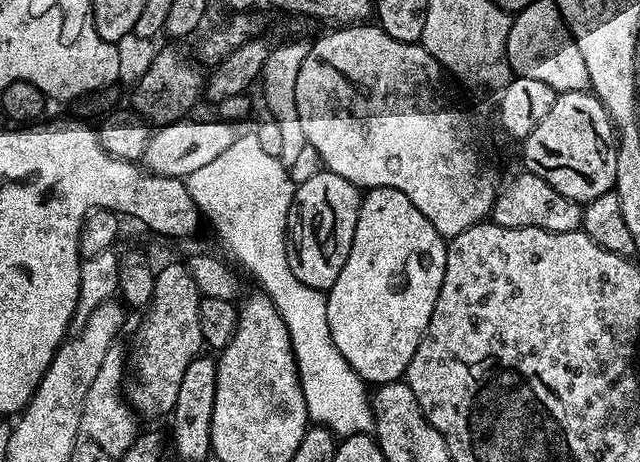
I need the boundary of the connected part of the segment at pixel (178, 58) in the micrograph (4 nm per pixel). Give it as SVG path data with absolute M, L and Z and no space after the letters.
M166 47L150 63L150 68L138 79L134 87L133 110L155 128L166 127L170 123L179 123L187 118L190 111L204 95L204 75L198 72L199 64L189 59L182 51Z

